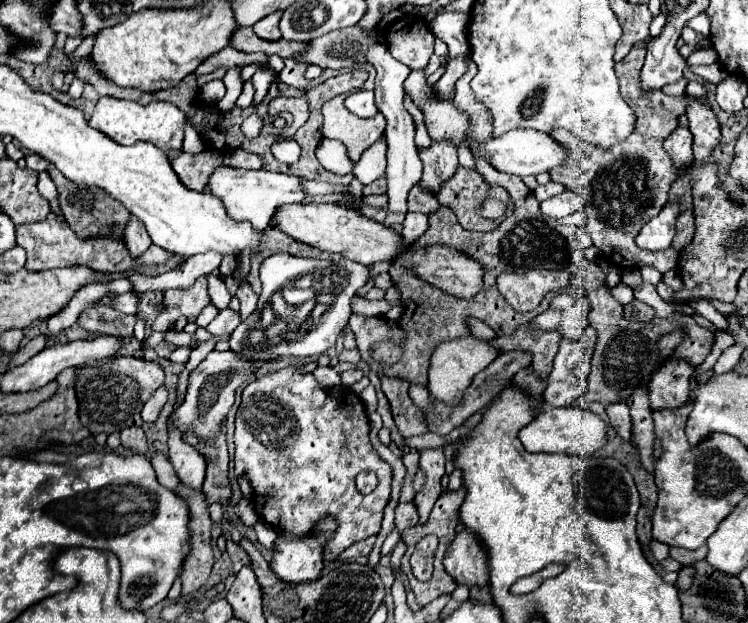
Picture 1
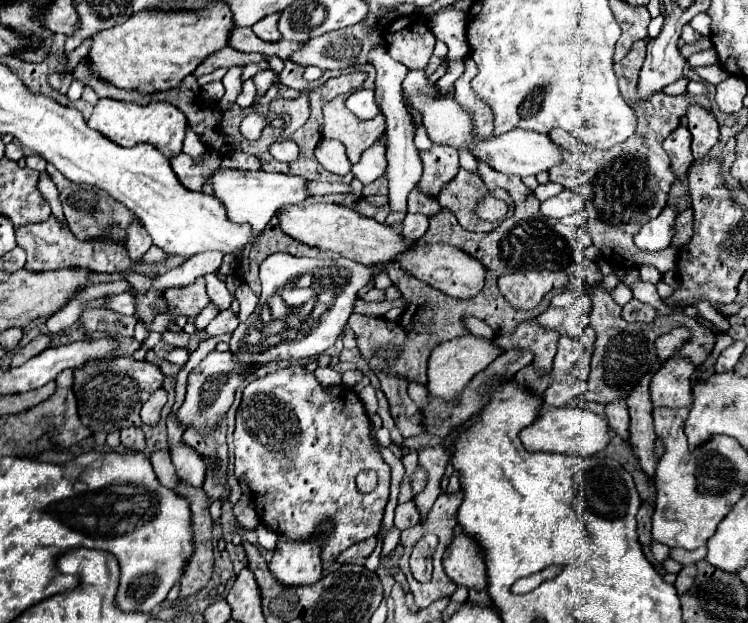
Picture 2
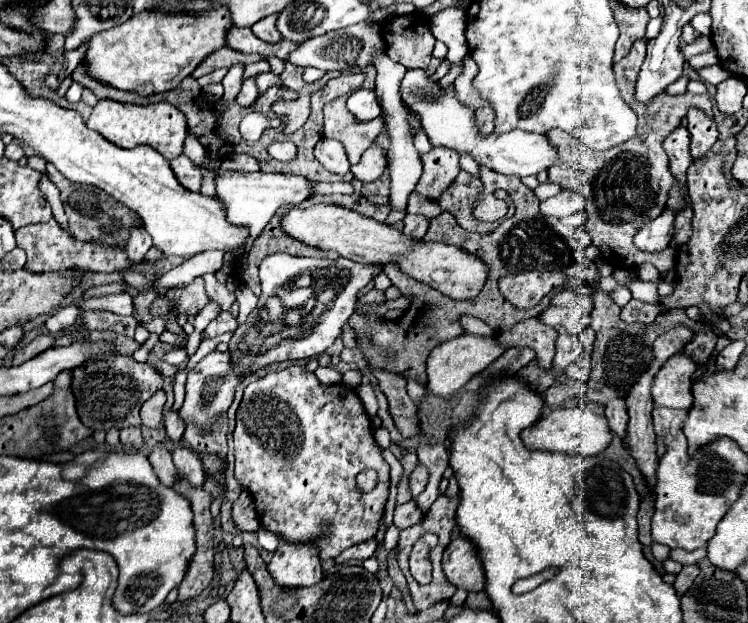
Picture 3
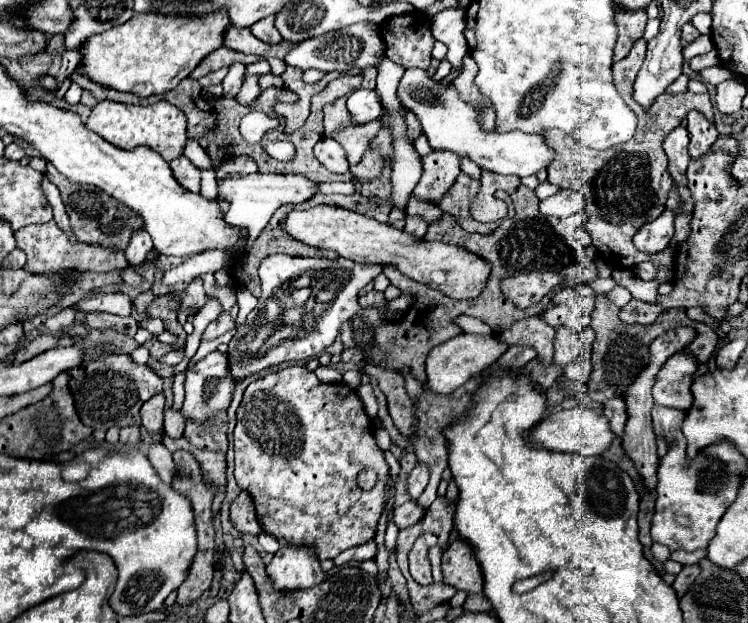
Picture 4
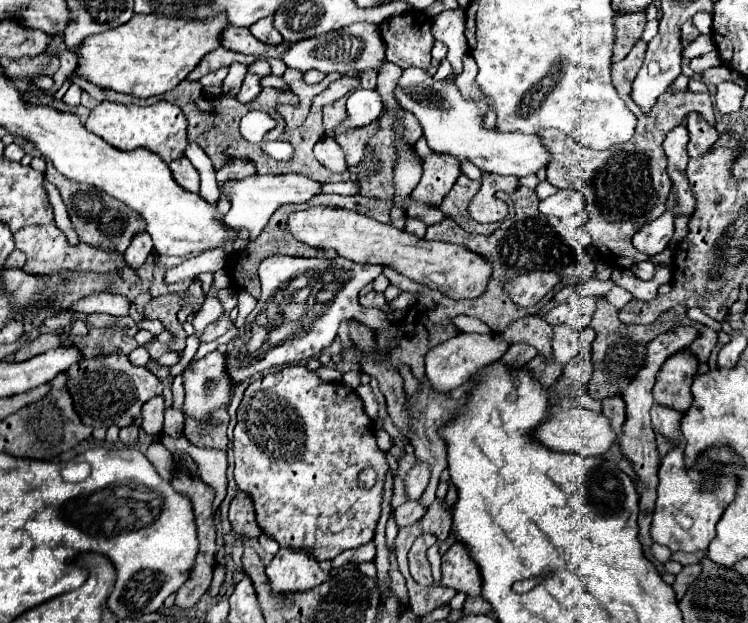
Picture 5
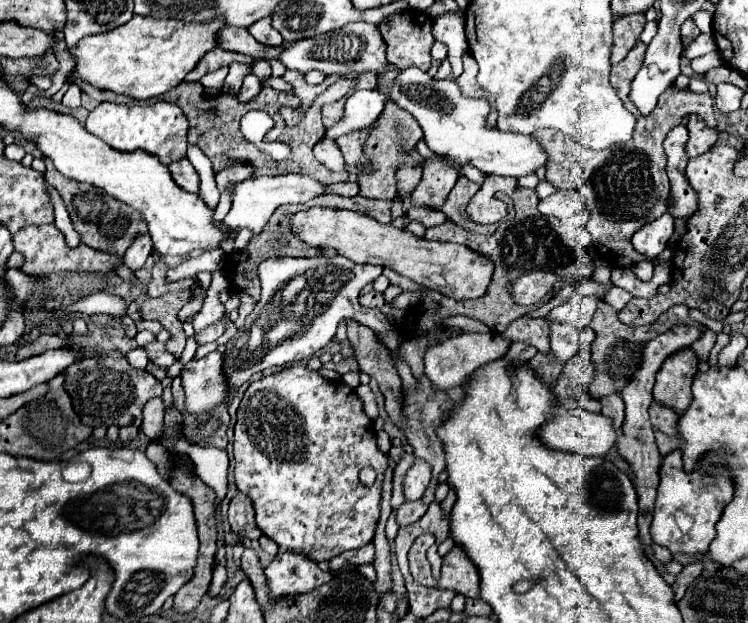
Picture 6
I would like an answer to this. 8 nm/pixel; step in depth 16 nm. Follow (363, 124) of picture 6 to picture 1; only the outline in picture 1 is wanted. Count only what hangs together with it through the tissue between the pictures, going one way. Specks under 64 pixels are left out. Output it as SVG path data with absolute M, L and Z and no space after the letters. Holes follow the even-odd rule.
M356 90L346 98L346 108L360 116L360 118L372 118L378 114L376 102L374 102L374 92L370 90Z

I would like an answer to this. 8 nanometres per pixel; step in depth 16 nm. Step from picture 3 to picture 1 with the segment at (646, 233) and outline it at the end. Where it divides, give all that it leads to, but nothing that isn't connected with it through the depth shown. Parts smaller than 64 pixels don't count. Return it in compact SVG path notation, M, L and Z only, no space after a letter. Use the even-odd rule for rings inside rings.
M666 204L656 218L652 218L648 224L644 224L640 234L636 236L636 246L644 248L644 250L652 250L652 252L670 248L672 238L676 234L678 214L680 214L678 204Z

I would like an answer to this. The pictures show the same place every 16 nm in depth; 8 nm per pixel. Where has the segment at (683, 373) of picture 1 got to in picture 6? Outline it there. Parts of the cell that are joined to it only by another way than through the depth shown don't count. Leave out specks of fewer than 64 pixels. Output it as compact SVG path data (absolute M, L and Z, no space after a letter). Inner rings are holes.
M682 348L668 356L656 374L654 400L668 404L674 412L684 412L692 402L692 378L698 372L698 360L692 348Z

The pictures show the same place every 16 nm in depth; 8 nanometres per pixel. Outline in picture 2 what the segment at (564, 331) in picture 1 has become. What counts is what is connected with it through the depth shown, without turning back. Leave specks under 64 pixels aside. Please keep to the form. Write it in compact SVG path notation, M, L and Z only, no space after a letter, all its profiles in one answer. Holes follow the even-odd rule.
M588 296L580 298L578 304L574 304L574 306L568 310L568 314L566 314L564 322L562 322L564 332L566 332L568 336L578 338L578 336L582 334L582 330L590 324L590 310L592 310L592 300L590 300Z

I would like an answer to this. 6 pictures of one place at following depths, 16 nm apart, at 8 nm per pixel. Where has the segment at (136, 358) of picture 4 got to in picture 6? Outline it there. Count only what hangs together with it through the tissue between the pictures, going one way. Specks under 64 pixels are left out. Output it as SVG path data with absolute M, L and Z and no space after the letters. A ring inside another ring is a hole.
M136 348L129 353L127 353L126 358L131 366L138 369L145 369L149 358L147 357L147 353L144 348Z

